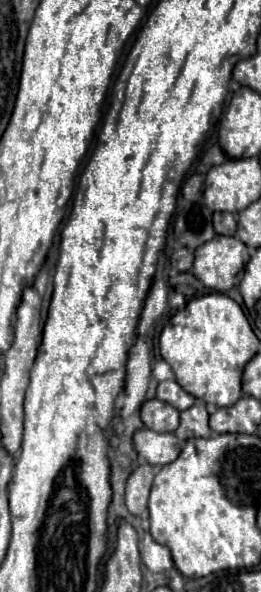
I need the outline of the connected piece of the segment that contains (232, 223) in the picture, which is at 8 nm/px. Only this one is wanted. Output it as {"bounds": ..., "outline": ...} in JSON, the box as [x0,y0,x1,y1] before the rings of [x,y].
{"bounds":[214,211,236,235],"outline":[[[216,211],[214,213],[214,231],[218,235],[234,235],[236,231],[236,215],[234,213],[222,213],[222,211]]]}

